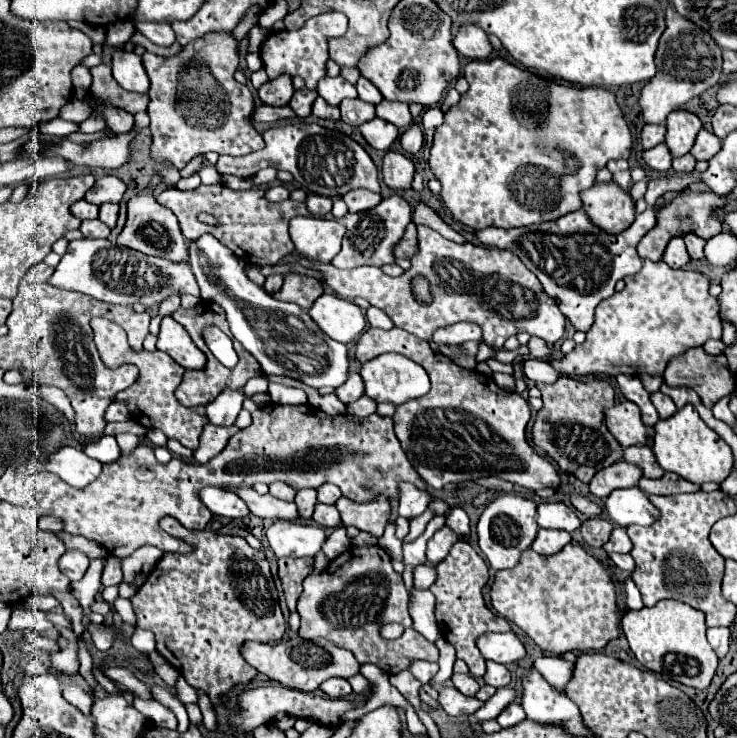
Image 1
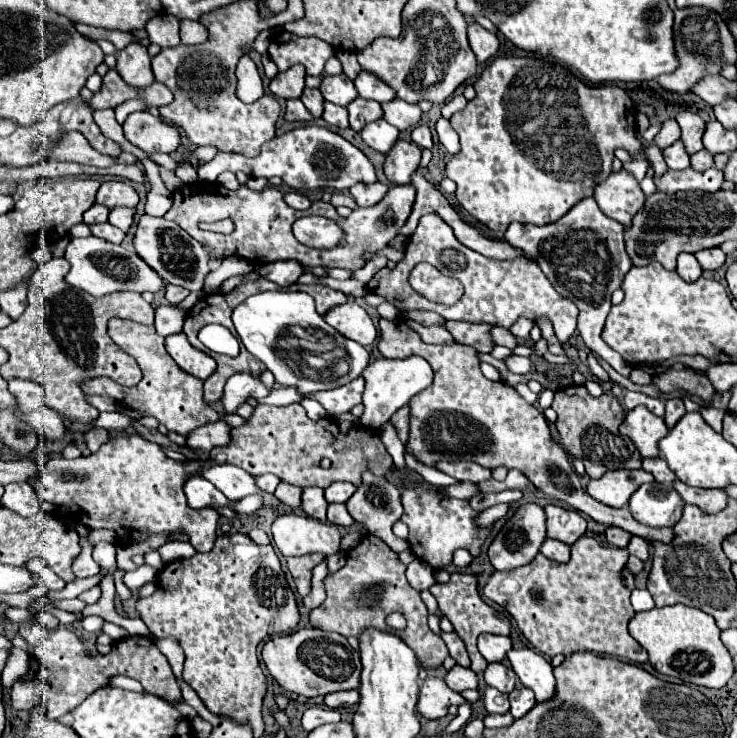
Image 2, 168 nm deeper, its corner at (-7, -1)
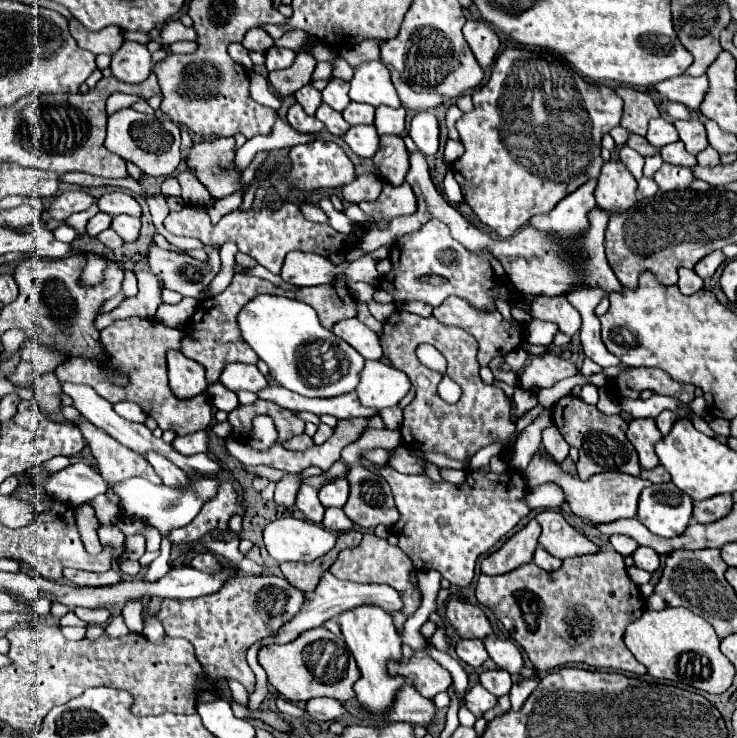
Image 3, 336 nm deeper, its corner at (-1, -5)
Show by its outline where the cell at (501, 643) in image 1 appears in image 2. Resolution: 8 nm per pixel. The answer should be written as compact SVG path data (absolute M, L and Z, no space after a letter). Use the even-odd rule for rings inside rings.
M481 634L479 636L479 652L487 662L501 662L507 658L507 652L513 648L511 636L499 634Z

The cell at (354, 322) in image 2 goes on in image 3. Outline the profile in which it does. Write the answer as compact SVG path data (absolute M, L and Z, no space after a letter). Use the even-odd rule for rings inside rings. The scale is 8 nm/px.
M357 318L337 322L333 326L333 332L339 338L343 338L347 344L351 344L365 360L381 360L383 348L379 344L379 336Z

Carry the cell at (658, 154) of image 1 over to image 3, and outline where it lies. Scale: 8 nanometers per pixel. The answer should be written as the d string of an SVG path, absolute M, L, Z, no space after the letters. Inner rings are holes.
M681 140L673 142L673 144L667 144L667 148L661 148L659 152L661 152L663 160L669 162L669 164L687 166L687 168L693 168L697 164L697 158L685 150L685 146L681 144Z

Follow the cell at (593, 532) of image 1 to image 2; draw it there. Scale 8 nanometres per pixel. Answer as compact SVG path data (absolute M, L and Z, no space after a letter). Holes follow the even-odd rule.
M609 526L605 530L605 540L615 548L625 548L629 544L629 540L631 540L631 532L627 532L623 528L611 528Z

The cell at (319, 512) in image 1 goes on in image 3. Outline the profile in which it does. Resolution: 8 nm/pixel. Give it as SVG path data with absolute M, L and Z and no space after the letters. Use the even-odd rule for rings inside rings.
M327 508L325 518L323 518L323 526L333 532L347 532L353 528L353 522L345 516L345 512L341 508Z

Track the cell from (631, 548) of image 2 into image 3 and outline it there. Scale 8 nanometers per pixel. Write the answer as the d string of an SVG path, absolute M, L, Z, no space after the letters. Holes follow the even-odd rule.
M645 546L637 548L637 552L633 554L633 560L635 560L637 568L643 568L647 572L655 572L659 568L659 564L661 564L657 552L651 550L651 548L645 548Z

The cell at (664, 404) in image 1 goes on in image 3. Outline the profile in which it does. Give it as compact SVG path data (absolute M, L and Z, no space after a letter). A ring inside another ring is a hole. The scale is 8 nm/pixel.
M665 410L665 412L661 412L661 414L655 418L655 422L657 422L657 428L661 430L661 434L665 436L665 434L669 434L669 430L673 428L673 424L677 422L677 414L671 412L671 410Z

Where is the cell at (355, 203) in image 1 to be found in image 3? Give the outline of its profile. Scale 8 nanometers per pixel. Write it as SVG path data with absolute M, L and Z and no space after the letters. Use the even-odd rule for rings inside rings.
M359 174L353 182L343 186L343 198L347 204L359 204L361 200L375 200L381 194L383 182L377 174Z

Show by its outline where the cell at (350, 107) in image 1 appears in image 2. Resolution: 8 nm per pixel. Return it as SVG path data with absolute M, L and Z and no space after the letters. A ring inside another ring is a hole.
M357 98L355 102L351 102L347 106L349 110L349 124L353 130L361 130L365 124L373 122L373 120L379 120L383 116L383 110L377 102L373 100L363 100L363 98Z

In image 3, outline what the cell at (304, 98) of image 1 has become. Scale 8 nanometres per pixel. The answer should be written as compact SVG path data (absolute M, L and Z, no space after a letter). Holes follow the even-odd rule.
M307 84L307 86L303 86L301 90L297 90L295 92L295 98L297 98L297 102L303 106L303 110L307 112L307 114L315 114L315 110L321 106L321 92L317 90L317 88L313 88L311 84Z

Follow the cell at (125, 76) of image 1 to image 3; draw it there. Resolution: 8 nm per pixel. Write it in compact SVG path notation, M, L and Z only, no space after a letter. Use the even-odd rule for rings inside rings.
M125 42L111 60L113 76L127 84L139 84L151 74L151 52L137 42Z

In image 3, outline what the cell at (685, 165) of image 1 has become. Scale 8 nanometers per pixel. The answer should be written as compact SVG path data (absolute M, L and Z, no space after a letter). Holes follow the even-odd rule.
M705 148L697 154L699 166L717 166L719 164L719 152L715 148Z

